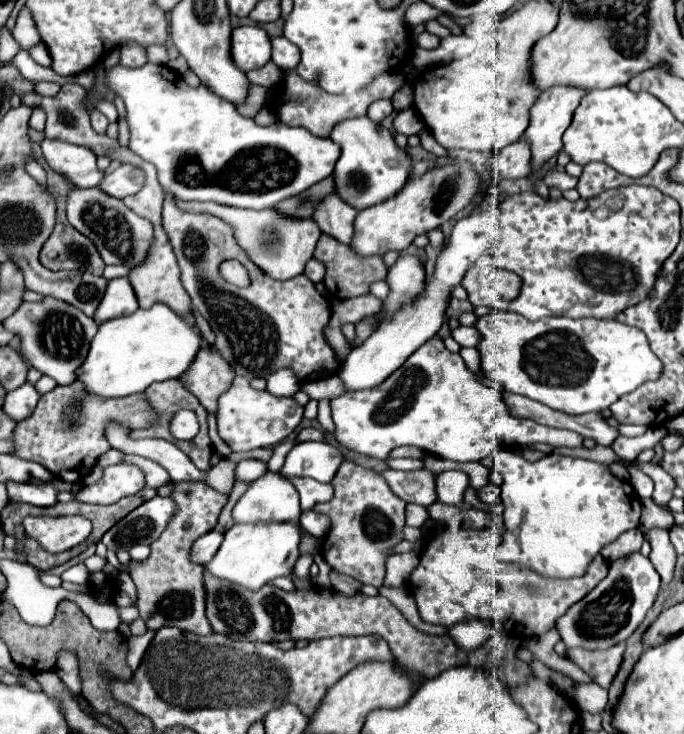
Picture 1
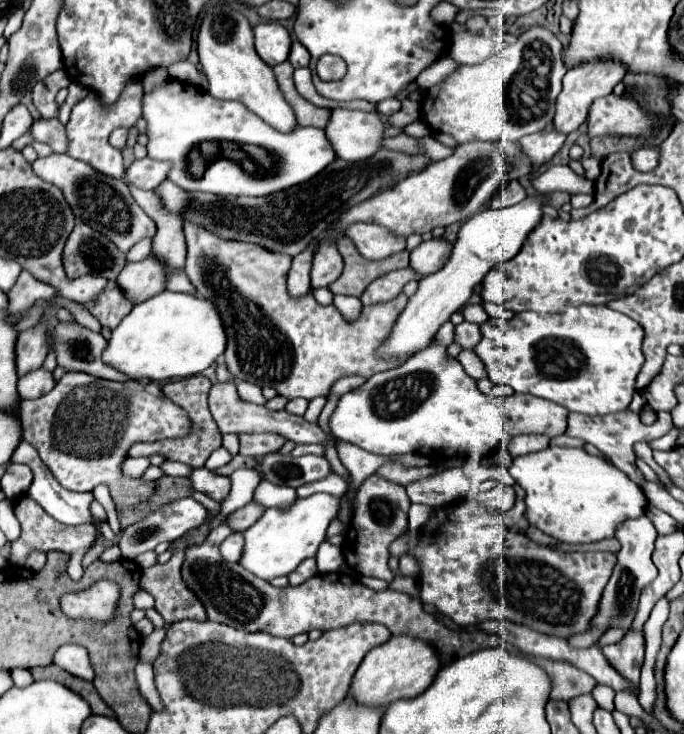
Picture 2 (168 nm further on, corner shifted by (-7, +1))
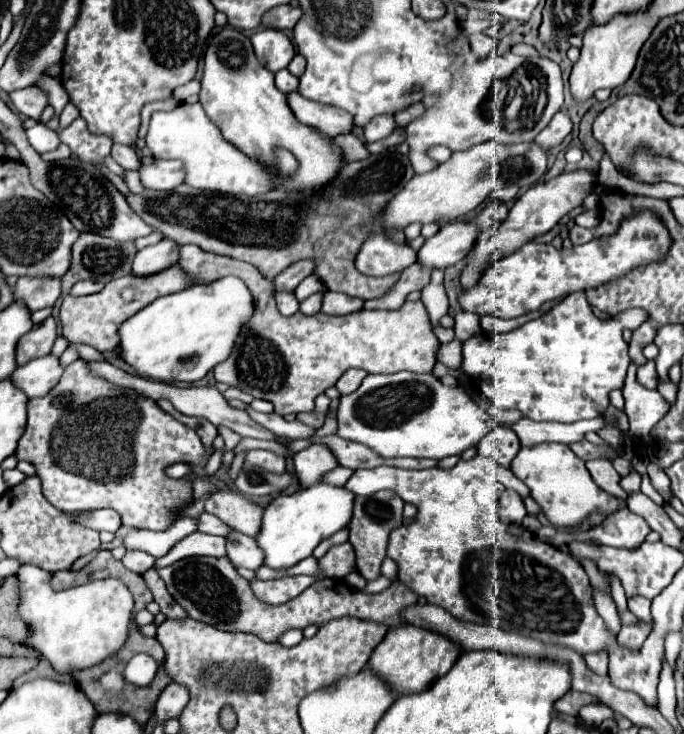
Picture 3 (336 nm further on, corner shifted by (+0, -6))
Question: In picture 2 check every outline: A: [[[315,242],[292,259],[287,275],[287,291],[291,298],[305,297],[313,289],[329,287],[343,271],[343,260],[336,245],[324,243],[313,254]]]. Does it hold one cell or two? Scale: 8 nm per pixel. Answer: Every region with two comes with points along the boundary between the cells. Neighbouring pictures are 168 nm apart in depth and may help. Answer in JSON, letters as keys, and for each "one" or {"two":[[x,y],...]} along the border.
{"A":{"two":[[314,254],[310,268],[310,283],[313,288]]}}

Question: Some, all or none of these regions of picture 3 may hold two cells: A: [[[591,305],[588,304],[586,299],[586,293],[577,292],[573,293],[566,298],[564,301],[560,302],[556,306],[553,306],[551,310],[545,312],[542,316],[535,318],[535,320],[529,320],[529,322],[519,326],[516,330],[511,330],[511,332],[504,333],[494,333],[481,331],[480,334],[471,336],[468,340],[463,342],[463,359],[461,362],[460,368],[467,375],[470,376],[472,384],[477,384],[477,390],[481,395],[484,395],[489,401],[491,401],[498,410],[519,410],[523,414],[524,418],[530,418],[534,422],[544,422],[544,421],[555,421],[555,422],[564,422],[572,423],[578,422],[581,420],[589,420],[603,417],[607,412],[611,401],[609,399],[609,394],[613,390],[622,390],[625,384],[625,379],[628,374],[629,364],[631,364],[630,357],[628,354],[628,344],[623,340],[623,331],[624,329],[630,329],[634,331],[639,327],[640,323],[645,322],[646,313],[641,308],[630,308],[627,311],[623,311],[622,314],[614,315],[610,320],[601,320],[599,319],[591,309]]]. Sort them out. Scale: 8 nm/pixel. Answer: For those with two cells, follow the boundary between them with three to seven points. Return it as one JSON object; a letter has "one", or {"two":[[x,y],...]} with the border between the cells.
{"A":"one"}

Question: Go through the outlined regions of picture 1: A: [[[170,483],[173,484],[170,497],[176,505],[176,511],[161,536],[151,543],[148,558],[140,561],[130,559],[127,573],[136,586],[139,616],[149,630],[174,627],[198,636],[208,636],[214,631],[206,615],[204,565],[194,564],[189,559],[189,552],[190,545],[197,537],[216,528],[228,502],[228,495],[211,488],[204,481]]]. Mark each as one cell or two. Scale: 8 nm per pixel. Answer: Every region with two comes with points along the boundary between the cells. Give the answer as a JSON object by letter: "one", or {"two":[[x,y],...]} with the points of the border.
{"A":"one"}

